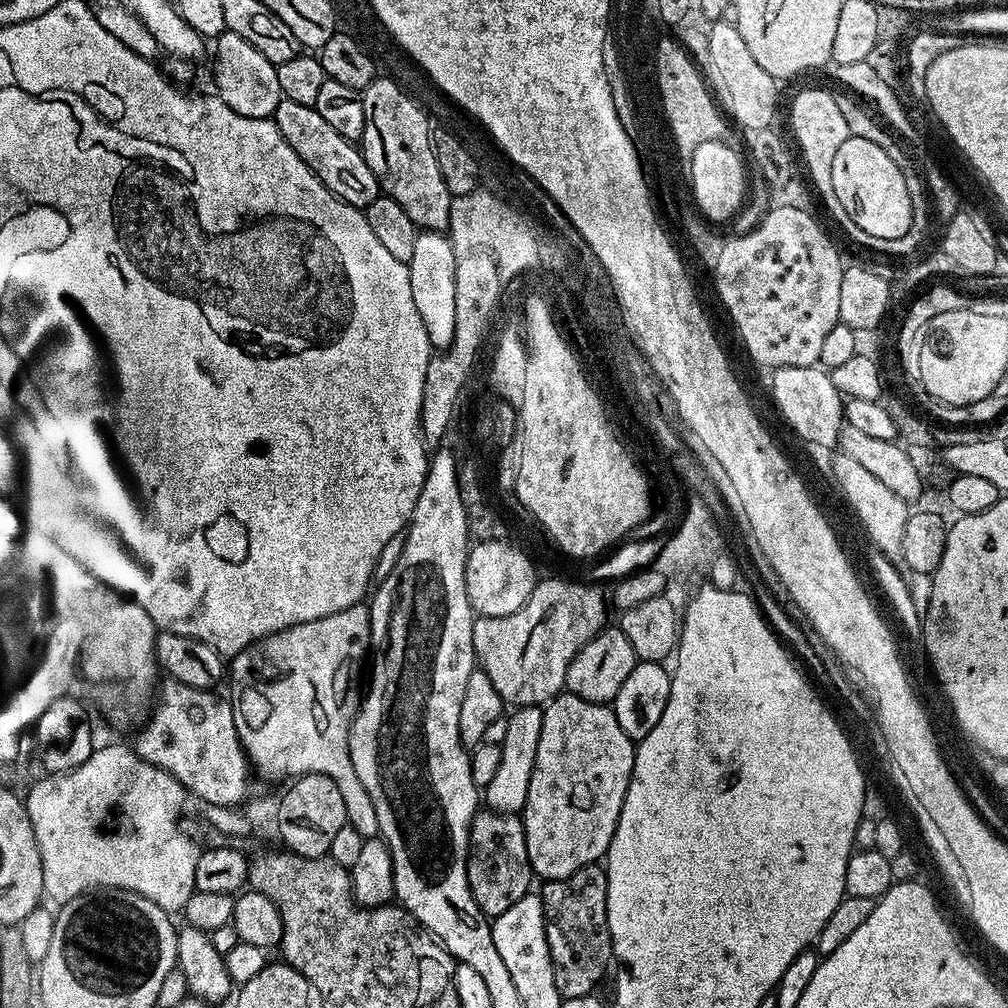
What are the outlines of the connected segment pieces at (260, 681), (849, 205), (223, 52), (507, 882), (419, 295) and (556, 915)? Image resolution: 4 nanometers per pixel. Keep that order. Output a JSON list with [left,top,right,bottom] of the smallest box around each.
[[226,603,380,838],[831,135,912,240],[215,30,281,120],[468,811,534,918],[406,231,457,350],[542,866,614,1000]]

